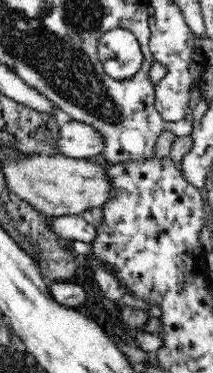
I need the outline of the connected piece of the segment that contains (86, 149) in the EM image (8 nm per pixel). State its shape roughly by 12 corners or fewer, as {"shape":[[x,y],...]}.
{"shape":[[88,124],[60,126],[56,151],[101,159],[104,135]]}

